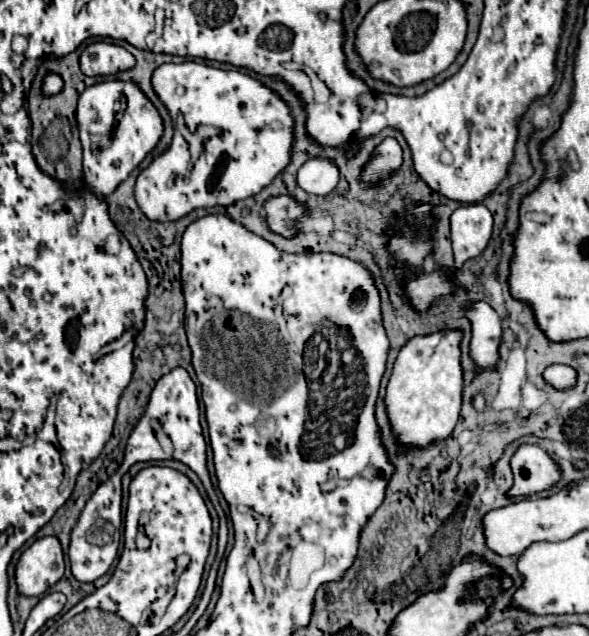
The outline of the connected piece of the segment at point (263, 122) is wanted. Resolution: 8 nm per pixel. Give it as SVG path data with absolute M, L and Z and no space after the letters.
M182 62L158 66L152 84L172 118L178 114L184 116L188 130L208 124L224 128L224 134L204 142L204 152L196 160L188 182L184 182L184 176L190 164L190 152L188 142L182 136L174 136L172 146L138 174L134 190L136 202L150 220L178 220L194 208L228 206L256 196L290 164L294 116L286 100L258 78L240 70L220 70L206 64Z

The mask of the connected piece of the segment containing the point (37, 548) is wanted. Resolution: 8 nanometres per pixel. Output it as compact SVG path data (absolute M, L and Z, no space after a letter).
M56 536L38 538L18 560L16 584L24 596L40 596L64 574L64 552Z

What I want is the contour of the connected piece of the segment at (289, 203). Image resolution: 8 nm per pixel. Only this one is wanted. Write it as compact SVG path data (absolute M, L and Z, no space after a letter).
M274 196L274 198L268 198L264 202L264 212L266 212L266 226L284 236L284 238L292 238L296 234L294 230L294 222L298 218L304 216L306 208L302 202L298 202L296 198L292 196Z

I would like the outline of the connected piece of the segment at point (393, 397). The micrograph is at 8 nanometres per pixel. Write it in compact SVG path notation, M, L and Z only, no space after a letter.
M458 328L412 336L400 350L386 388L386 408L398 442L408 446L428 446L448 438L458 422L464 390L462 344L464 332Z

